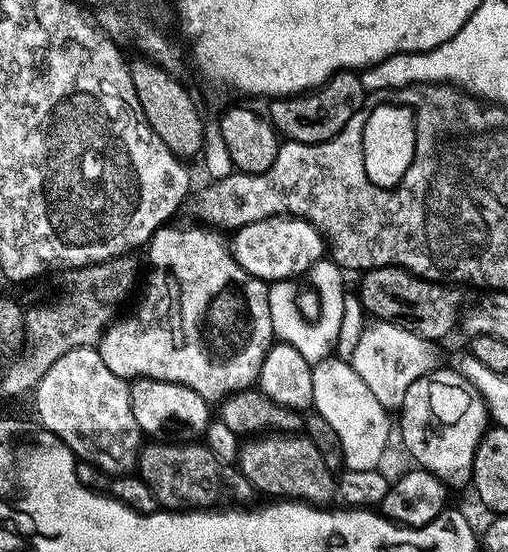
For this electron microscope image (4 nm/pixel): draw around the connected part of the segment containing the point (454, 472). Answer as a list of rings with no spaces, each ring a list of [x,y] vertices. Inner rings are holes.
[[[444,366],[427,372],[410,390],[398,409],[398,436],[419,467],[434,474],[449,489],[468,488],[476,451],[490,428],[490,413],[482,394],[459,372]]]

